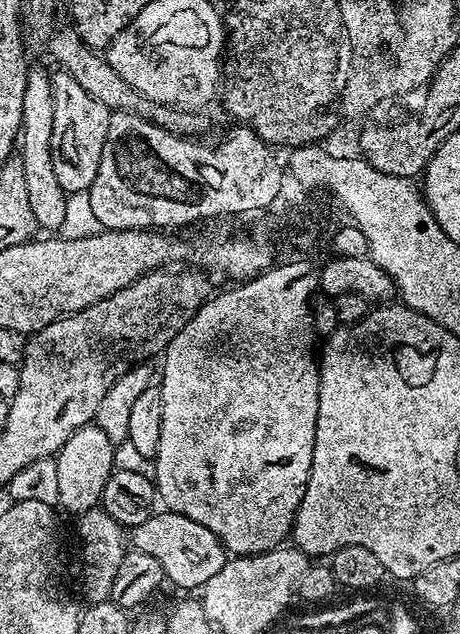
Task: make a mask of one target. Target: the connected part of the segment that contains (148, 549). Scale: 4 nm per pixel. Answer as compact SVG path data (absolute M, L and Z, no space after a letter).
M157 511L146 523L135 526L130 533L130 541L135 552L151 555L162 563L162 571L169 582L173 581L180 589L199 590L218 571L222 571L226 560L224 544L202 523L194 519L186 519L186 515L178 515L171 511Z

